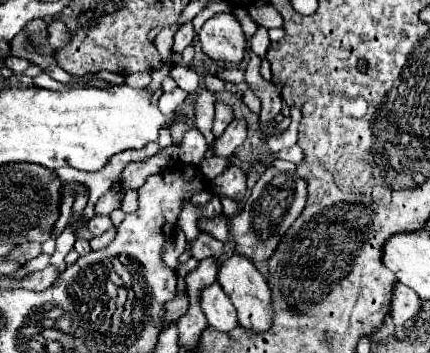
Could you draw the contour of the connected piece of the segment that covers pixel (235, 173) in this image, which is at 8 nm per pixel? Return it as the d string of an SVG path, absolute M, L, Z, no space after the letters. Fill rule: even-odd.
M230 165L220 177L212 181L212 191L216 195L224 195L234 201L242 201L246 193L246 173L240 167Z

